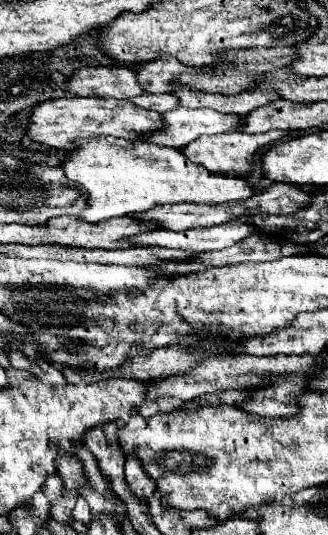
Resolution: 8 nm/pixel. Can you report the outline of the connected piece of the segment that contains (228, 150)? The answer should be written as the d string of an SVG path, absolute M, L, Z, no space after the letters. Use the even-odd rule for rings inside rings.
M233 131L233 133L223 133L223 135L203 135L197 137L195 141L191 141L189 145L181 147L179 151L191 159L193 163L205 167L211 173L223 173L223 175L245 175L251 169L251 161L257 149L261 149L267 143L275 143L281 141L283 135L287 135L287 131L267 131L267 133L241 133L241 131Z

